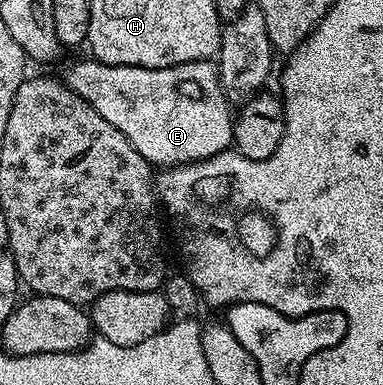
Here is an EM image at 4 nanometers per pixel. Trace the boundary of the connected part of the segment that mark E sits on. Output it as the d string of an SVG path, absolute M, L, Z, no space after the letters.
M93 57L78 59L66 67L64 81L108 125L116 125L124 137L158 169L195 163L231 150L234 119L231 104L222 94L222 82L213 62L201 59L160 69L113 67Z

